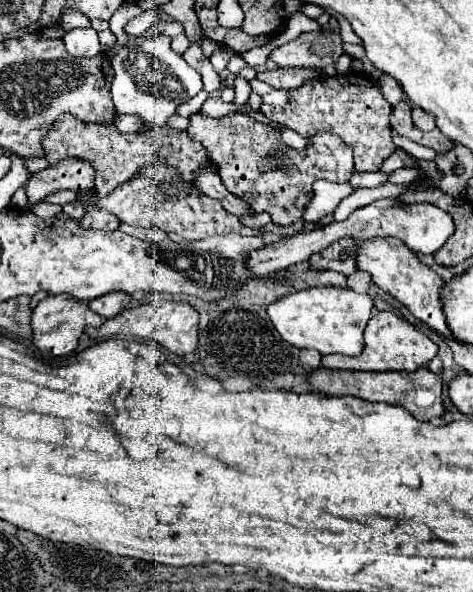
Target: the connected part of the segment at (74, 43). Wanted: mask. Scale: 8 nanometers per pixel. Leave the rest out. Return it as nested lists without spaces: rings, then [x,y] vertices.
[[[72,28],[64,32],[66,50],[76,58],[92,58],[102,52],[98,32],[94,28]]]

